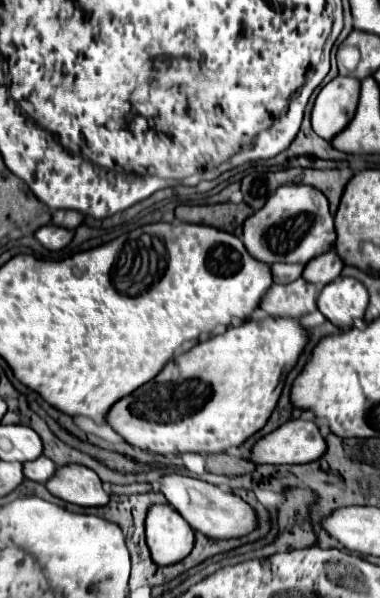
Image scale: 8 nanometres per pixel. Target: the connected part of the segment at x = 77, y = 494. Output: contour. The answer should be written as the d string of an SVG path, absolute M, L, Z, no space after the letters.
M83 465L59 467L45 487L55 497L81 507L101 507L109 501L109 495L103 491L103 483L97 473Z

